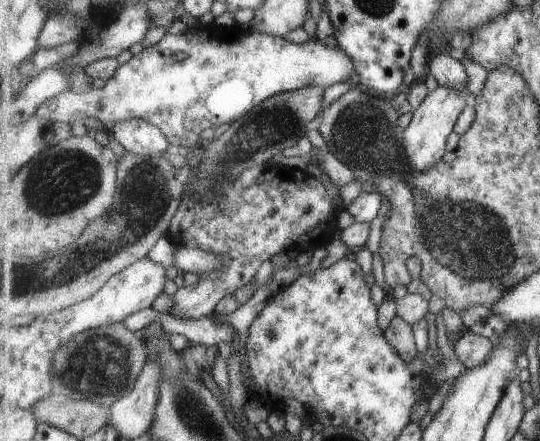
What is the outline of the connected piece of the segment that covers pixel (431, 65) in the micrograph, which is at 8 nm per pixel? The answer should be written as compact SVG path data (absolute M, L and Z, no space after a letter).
M447 51L438 52L427 59L428 73L432 74L437 80L438 85L446 85L449 89L462 89L468 85L468 71L464 64L454 57L451 57Z

